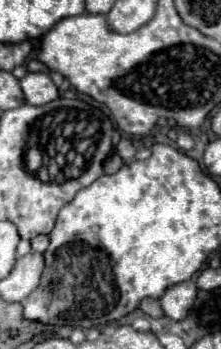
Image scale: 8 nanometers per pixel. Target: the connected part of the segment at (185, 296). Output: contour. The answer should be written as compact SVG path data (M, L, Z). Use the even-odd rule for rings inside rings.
M187 280L187 282L175 284L161 298L161 308L163 308L167 318L171 318L171 320L183 320L187 316L187 312L191 310L191 306L195 302L195 296L197 296L195 282Z

